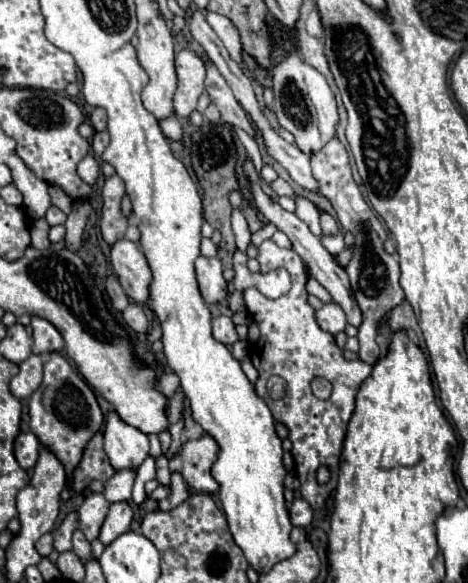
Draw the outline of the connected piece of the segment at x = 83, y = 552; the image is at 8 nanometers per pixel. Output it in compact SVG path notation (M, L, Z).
M79 528L73 532L73 552L83 562L87 562L87 558L91 558L91 544L85 540L85 536L83 536L83 532Z

